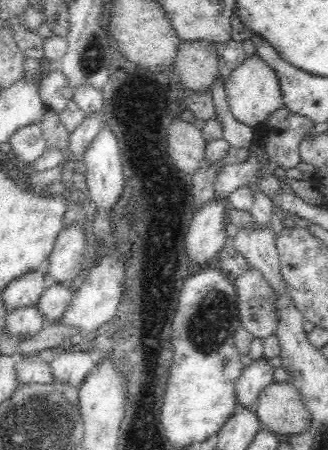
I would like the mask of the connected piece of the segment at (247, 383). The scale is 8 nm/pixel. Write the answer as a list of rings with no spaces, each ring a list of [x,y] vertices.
[[[261,356],[257,360],[252,360],[247,366],[244,366],[241,376],[235,381],[236,402],[241,406],[254,406],[261,391],[273,382],[273,371],[275,367],[269,363],[269,358]]]

